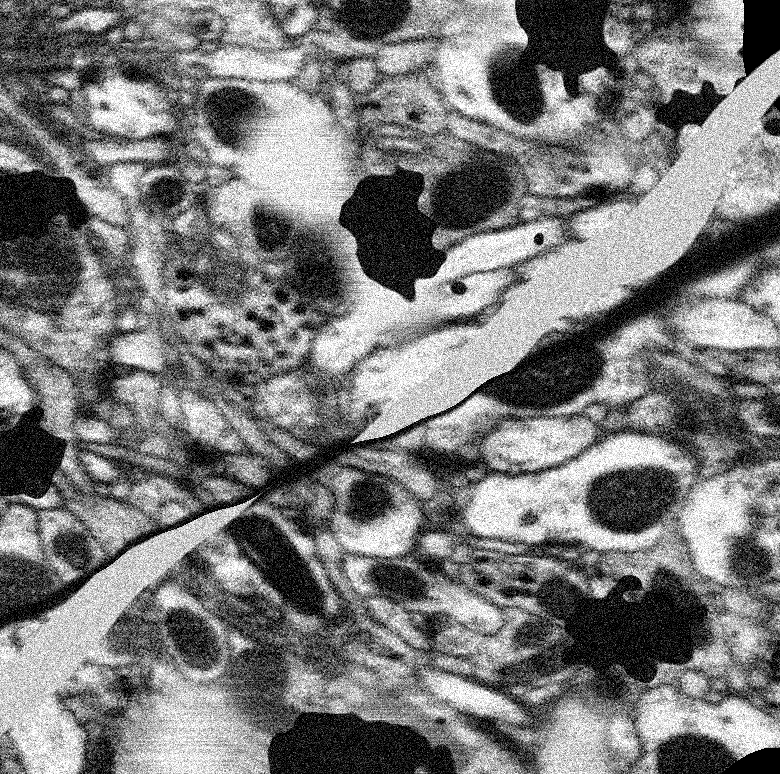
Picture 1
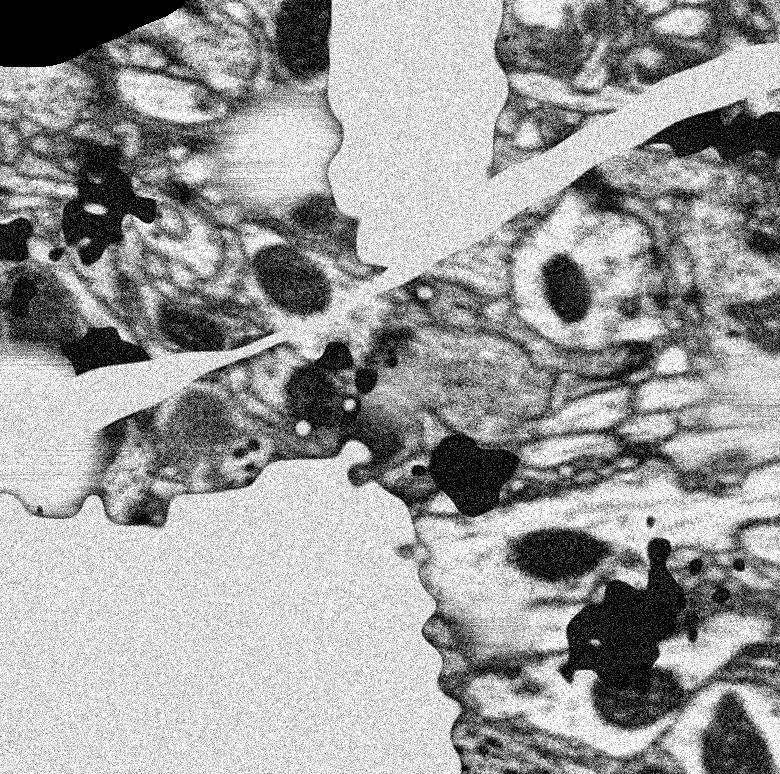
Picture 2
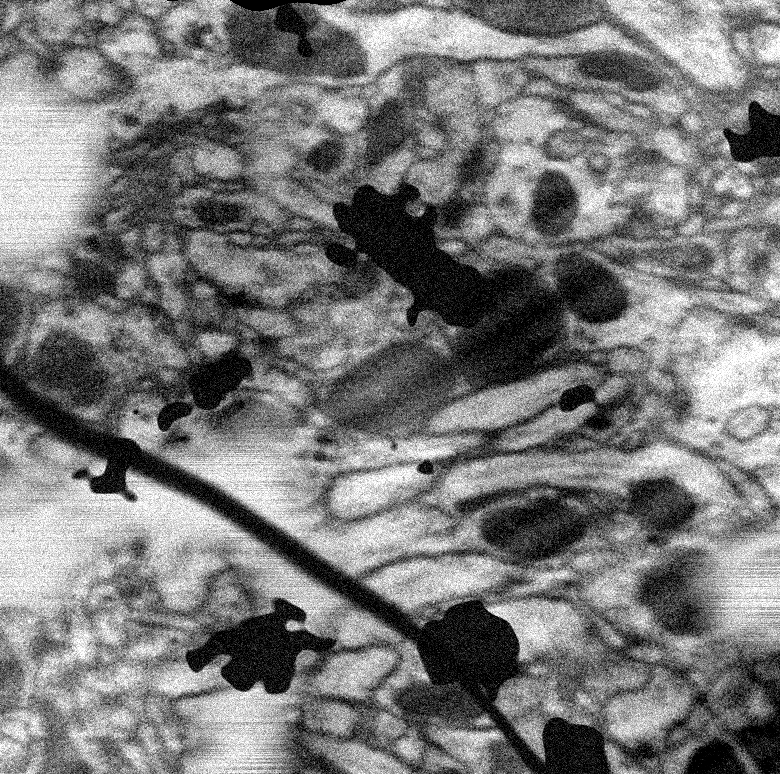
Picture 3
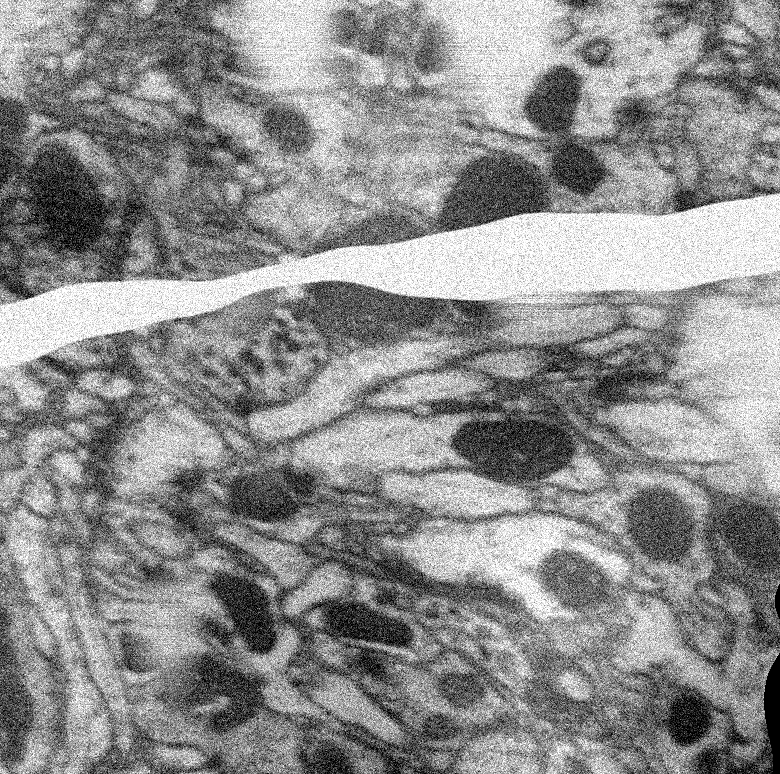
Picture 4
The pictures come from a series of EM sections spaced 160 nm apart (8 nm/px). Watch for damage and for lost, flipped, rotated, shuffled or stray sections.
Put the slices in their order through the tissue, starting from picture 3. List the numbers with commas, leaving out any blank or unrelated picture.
3, 4, 1, 2

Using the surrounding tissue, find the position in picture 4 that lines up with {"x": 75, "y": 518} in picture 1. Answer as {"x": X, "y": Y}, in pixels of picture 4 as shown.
{"x": 50, "y": 523}

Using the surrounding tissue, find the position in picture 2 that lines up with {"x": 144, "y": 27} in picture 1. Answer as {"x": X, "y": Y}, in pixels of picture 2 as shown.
{"x": 198, "y": 162}

